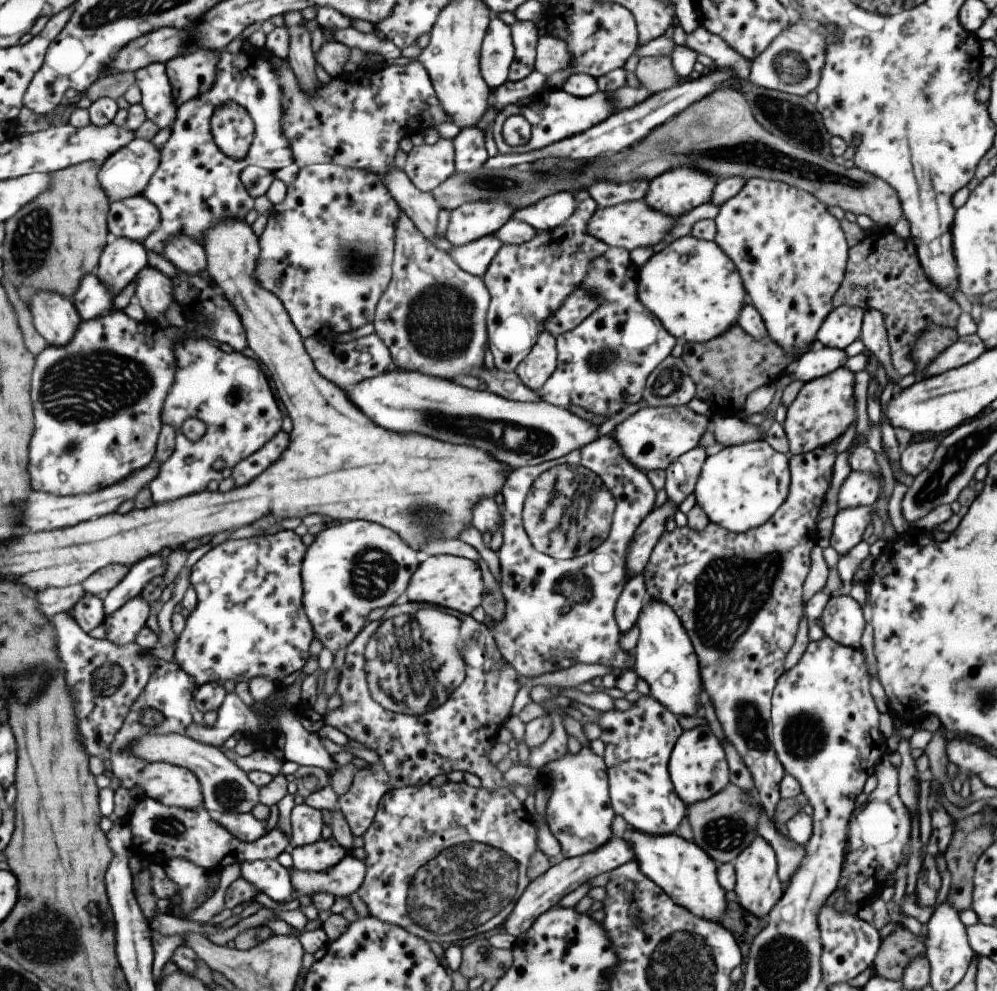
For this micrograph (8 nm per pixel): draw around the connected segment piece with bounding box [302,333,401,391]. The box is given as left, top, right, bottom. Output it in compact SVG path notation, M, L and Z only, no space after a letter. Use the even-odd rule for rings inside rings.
M371 333L366 336L350 340L346 343L326 342L324 345L320 341L313 340L313 337L302 339L304 349L307 351L314 369L329 382L335 383L344 391L362 380L373 378L387 371L401 371L390 360L386 346L381 339Z

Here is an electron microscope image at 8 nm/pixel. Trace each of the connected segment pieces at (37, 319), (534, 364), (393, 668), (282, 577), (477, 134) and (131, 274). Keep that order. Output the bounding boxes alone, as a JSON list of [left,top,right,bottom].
[[30,291,83,346],[513,331,556,391],[323,602,521,836],[175,529,314,687],[452,127,488,173],[95,237,147,296]]

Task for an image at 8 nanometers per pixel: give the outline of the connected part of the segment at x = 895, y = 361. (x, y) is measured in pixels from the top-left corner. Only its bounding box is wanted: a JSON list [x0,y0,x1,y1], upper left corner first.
[831,229,960,377]

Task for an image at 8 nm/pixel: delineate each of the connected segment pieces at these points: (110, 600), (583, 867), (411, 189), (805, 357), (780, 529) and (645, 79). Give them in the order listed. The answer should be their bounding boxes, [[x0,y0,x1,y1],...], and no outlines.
[[101,555,166,616],[501,838,633,938],[384,165,452,253],[790,345,847,382],[642,443,836,822],[633,55,681,93]]

